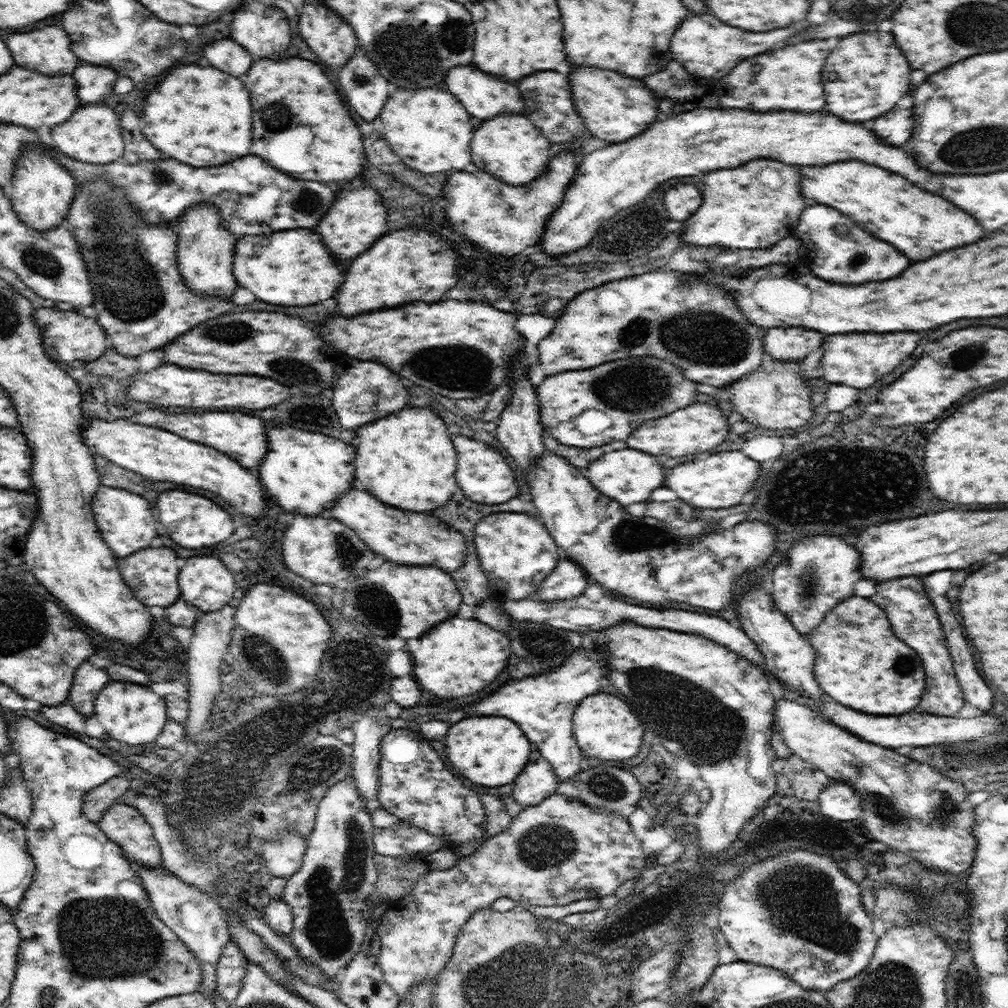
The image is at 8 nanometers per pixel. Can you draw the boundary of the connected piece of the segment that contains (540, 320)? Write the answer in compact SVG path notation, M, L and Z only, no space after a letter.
M526 314L517 318L516 330L523 336L526 346L523 348L523 353L528 360L523 363L527 366L527 373L530 364L538 362L538 343L552 332L556 321L556 317L542 316L542 314Z

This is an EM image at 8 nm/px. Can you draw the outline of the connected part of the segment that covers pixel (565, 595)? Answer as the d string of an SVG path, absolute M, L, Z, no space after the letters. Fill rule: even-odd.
M563 555L554 569L540 585L534 598L541 601L563 601L582 595L590 584L586 571L571 558Z

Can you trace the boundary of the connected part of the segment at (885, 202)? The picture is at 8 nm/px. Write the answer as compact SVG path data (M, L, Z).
M848 160L848 162L840 162L840 164L834 162L826 164L826 166L818 166L818 168L808 166L808 168L801 168L800 173L802 173L802 180L800 180L802 196L807 203L831 206L838 212L850 216L860 228L868 230L876 238L896 246L910 260L926 260L926 258L940 254L944 250L958 248L964 244L972 244L982 236L980 224L976 224L976 220L972 220L972 216L968 216L968 212L954 208L942 196L934 196L922 188L916 188L906 178L900 178L898 174L888 172L884 168L864 164L858 160Z

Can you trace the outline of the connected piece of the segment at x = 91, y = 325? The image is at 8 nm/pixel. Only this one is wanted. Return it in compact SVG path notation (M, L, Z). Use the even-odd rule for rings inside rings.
M36 308L34 322L38 324L46 352L48 352L50 360L54 360L54 362L67 362L69 365L70 362L72 365L78 363L74 360L90 362L90 360L100 358L106 350L106 334L94 318L82 316L78 312L62 312L58 308Z

